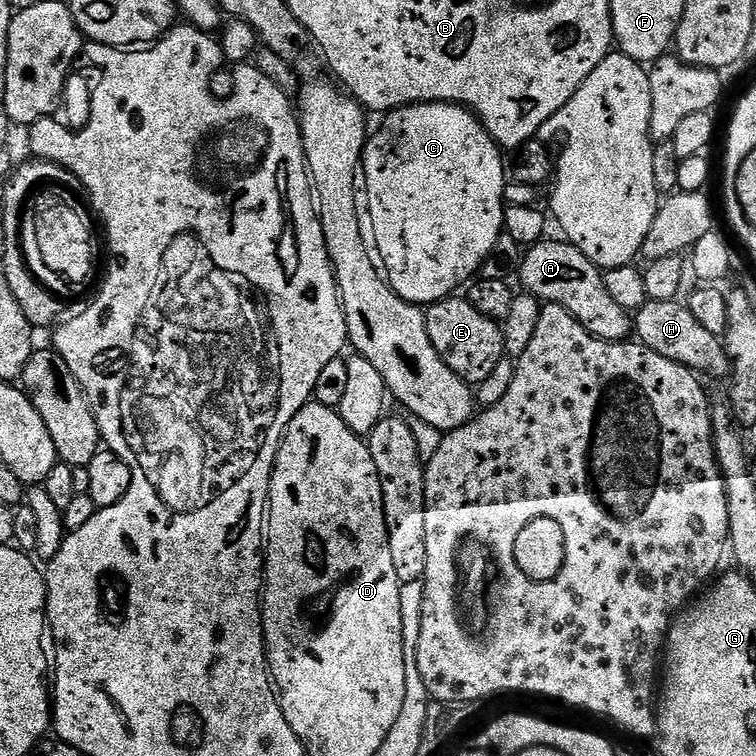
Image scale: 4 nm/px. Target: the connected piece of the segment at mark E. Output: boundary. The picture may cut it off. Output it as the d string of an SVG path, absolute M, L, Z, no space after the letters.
M453 294L437 304L427 305L424 317L426 330L430 334L430 342L434 350L469 386L478 386L494 371L500 360L505 359L504 334L501 325L495 320L486 318L486 314L478 314L474 306L466 298L459 300L459 295Z

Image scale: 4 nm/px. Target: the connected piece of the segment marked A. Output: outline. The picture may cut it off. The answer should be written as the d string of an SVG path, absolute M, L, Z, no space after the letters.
M546 238L530 246L521 259L519 276L529 295L562 306L591 336L623 343L633 335L633 313L622 310L607 293L603 271L568 241Z

